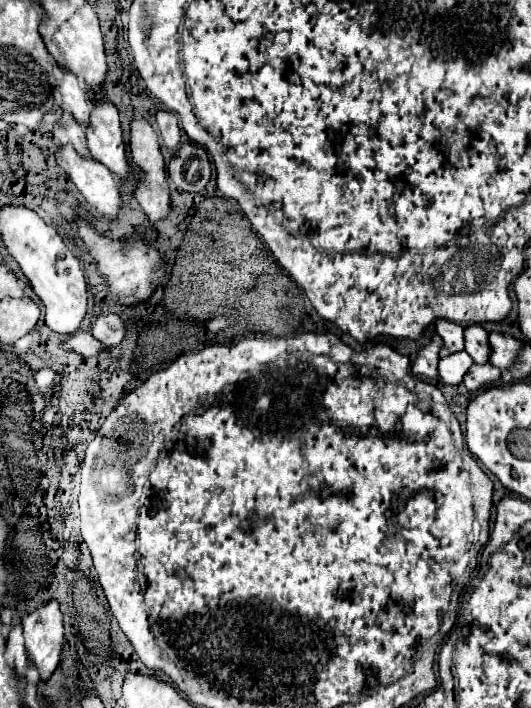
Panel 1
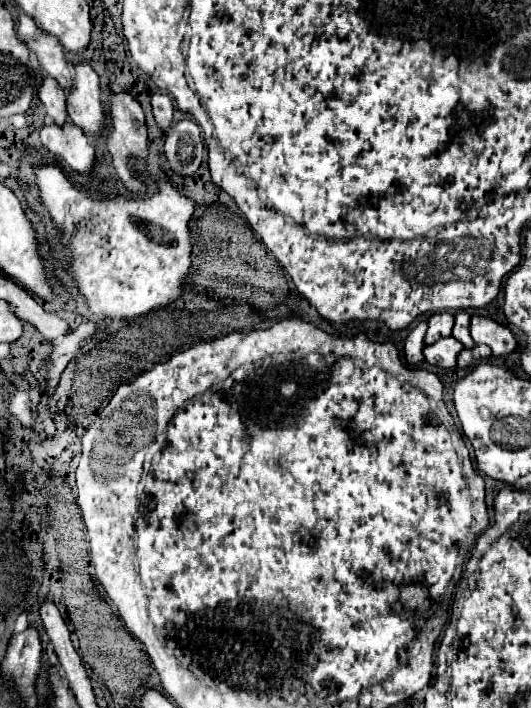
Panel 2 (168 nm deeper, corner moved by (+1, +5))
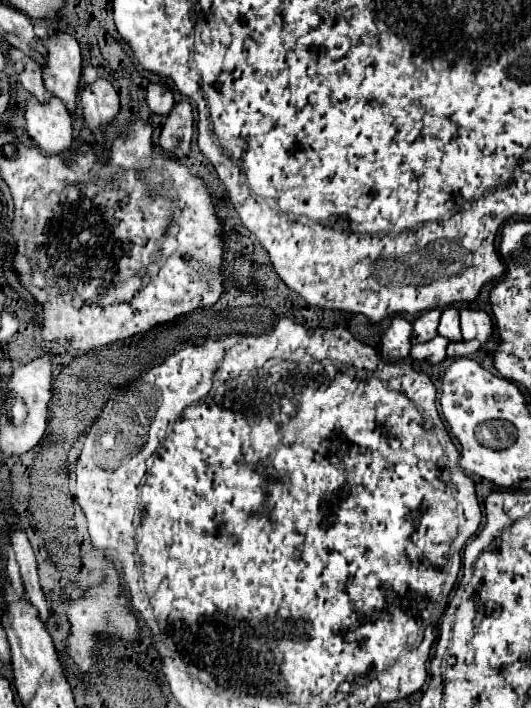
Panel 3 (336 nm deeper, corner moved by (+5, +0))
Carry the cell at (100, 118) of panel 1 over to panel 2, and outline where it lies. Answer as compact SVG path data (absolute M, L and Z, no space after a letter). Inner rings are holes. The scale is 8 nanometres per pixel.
M75 64L73 86L67 92L67 114L85 132L99 136L105 130L99 76L89 64Z

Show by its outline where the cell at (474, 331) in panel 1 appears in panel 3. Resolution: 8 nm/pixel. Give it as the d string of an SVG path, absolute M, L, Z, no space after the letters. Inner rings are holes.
M449 307L441 315L439 323L439 335L451 339L451 341L461 341L461 329L459 329L459 311L455 307Z

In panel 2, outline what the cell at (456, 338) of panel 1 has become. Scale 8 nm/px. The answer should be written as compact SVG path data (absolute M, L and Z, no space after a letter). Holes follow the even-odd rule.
M449 312L433 314L433 316L427 320L427 324L429 324L429 328L427 328L427 334L425 334L425 344L431 344L431 342L437 342L439 338L451 336L453 314L449 314Z

